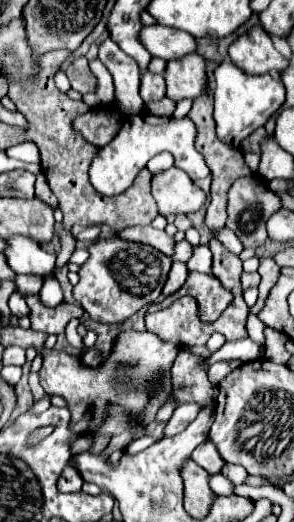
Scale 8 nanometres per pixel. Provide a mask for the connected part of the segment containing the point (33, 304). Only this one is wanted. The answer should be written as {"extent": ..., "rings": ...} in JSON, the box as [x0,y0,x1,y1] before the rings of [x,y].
{"extent":[25,294,83,336],"rings":[[[29,294],[25,296],[25,300],[31,310],[29,314],[31,328],[45,332],[45,334],[59,336],[65,332],[65,326],[69,324],[69,320],[83,316],[83,308],[69,304],[69,302],[61,302],[55,308],[49,308],[39,300],[39,294]]]}

